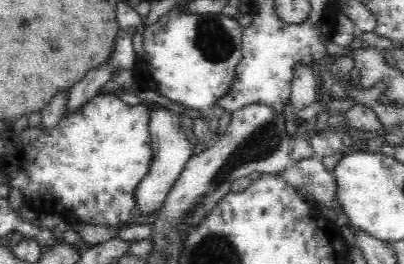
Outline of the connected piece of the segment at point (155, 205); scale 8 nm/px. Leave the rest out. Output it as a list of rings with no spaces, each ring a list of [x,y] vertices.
[[[159,106],[151,109],[149,129],[153,156],[149,169],[146,169],[145,177],[141,178],[139,185],[135,187],[135,193],[133,193],[135,212],[139,217],[149,217],[162,209],[166,193],[169,193],[169,188],[178,178],[189,156],[194,154],[194,149],[189,143],[187,135],[182,131],[181,121],[175,111]]]

